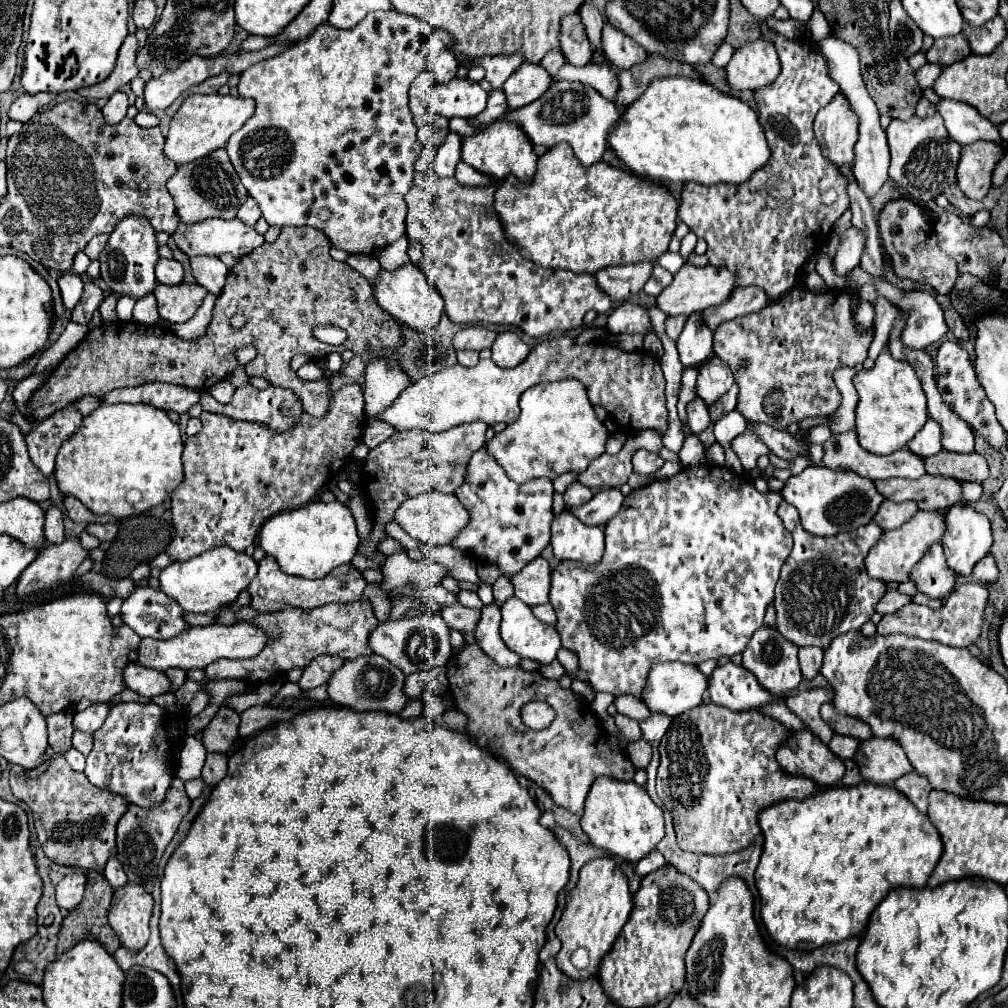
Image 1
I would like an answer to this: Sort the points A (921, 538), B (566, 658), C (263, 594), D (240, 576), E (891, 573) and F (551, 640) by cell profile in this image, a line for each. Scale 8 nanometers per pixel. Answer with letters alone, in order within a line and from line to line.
A E
B
C
D
F

